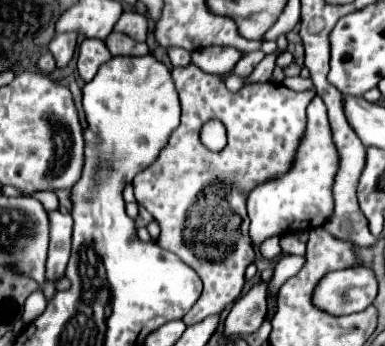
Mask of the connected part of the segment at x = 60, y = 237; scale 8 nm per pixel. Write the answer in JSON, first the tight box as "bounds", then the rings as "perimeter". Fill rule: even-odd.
{"bounds":[46,211,72,279],"perimeter":[[[50,211],[50,249],[46,263],[46,279],[58,279],[64,275],[70,257],[70,237],[72,237],[72,215],[62,215],[60,211]]]}

